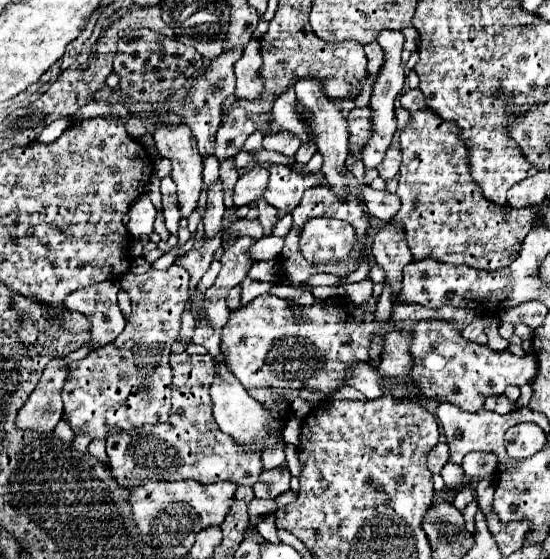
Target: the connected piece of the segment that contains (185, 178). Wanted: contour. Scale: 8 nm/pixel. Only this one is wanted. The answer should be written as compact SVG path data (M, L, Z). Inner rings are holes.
M161 124L155 132L155 144L157 144L157 152L163 158L169 158L173 164L173 172L171 178L177 184L177 194L179 194L179 208L181 208L181 216L189 218L189 214L197 208L199 202L199 194L203 190L203 160L197 154L197 144L195 144L195 136L191 134L191 130L187 128L187 124Z

